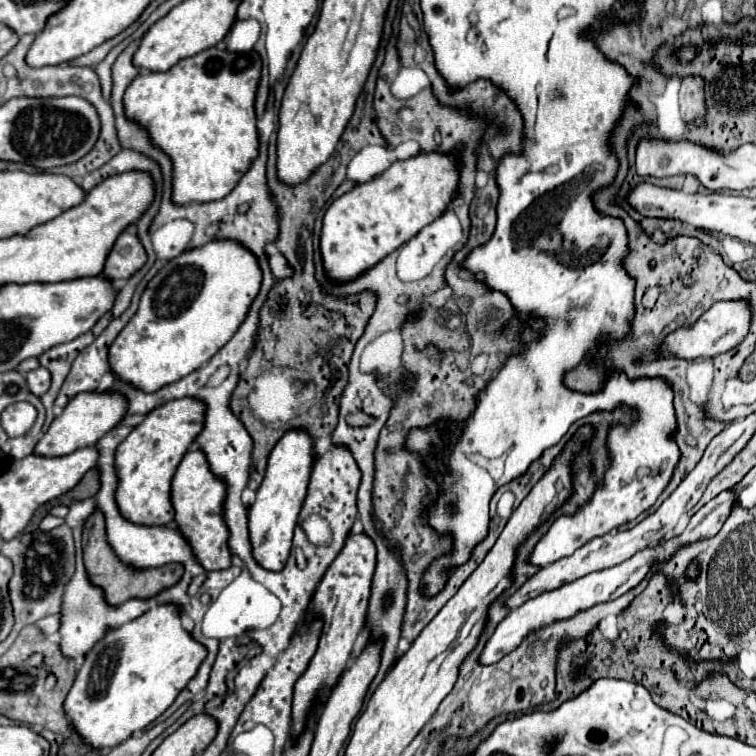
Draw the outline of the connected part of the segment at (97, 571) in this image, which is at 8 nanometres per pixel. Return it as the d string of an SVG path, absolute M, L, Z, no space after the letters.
M94 509L94 513L86 519L82 545L84 545L84 563L86 563L86 569L88 569L90 577L92 577L92 581L96 581L96 585L100 585L104 589L106 599L112 605L124 603L130 597L140 597L140 599L152 597L160 589L178 583L180 577L182 577L182 573L184 573L184 567L180 563L168 563L168 565L154 567L154 569L138 569L138 567L122 563L118 559L118 555L114 553L112 545L106 539L106 521L104 521L104 513L100 509Z

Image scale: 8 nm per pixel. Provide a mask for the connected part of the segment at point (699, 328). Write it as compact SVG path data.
M746 299L718 301L692 327L684 327L684 329L678 329L678 331L670 333L664 339L662 355L680 357L680 359L686 359L686 361L694 361L698 357L722 355L722 353L734 349L748 335L750 319L752 319L752 307Z

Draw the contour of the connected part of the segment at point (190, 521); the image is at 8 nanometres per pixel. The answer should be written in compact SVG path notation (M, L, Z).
M194 449L184 455L174 477L172 477L172 503L176 511L176 521L184 537L188 537L200 565L208 571L228 569L232 565L232 551L228 545L230 531L226 521L222 519L222 507L226 501L228 483L214 475L204 451Z

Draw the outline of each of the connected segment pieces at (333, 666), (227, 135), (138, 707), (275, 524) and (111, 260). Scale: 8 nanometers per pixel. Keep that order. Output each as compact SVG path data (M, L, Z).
M350 533L344 541L342 551L328 567L326 575L322 577L320 585L314 593L314 607L312 613L322 615L324 629L320 635L320 643L316 655L312 657L306 673L294 685L294 703L292 703L292 727L294 733L300 733L306 721L306 713L312 707L312 699L316 695L326 697L326 693L336 685L340 673L346 669L354 641L362 627L366 625L368 615L368 601L370 601L370 587L372 587L372 573L376 569L376 545L364 533Z
M210 47L194 57L182 59L168 71L142 71L126 89L126 115L146 125L152 141L172 157L172 201L178 205L224 199L236 187L236 181L240 181L240 177L252 167L260 153L254 109L260 75L262 57L256 51L234 53L226 47Z
M158 603L134 621L108 631L88 651L64 701L70 723L88 745L96 749L118 745L134 731L148 727L196 675L208 649L182 629L180 619L182 605Z
M288 429L268 457L268 467L256 499L248 511L248 529L256 561L270 571L280 571L292 545L292 533L298 525L298 513L308 495L310 475L314 467L314 439L306 429Z
M124 231L118 237L114 249L110 251L110 257L108 257L102 273L112 281L130 277L146 263L146 259L148 259L146 249L144 249L140 237L136 235L136 231Z

